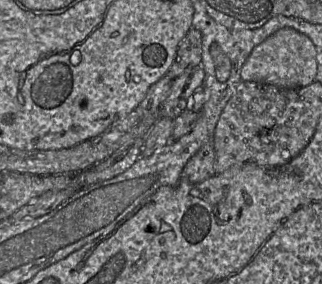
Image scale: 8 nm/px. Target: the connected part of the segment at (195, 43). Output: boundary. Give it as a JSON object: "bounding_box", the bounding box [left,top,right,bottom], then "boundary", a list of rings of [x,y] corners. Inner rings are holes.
{"bounding_box":[167,26,202,80],"boundary":[[[193,26],[179,43],[177,53],[167,74],[174,80],[187,69],[201,65],[202,35]]]}

